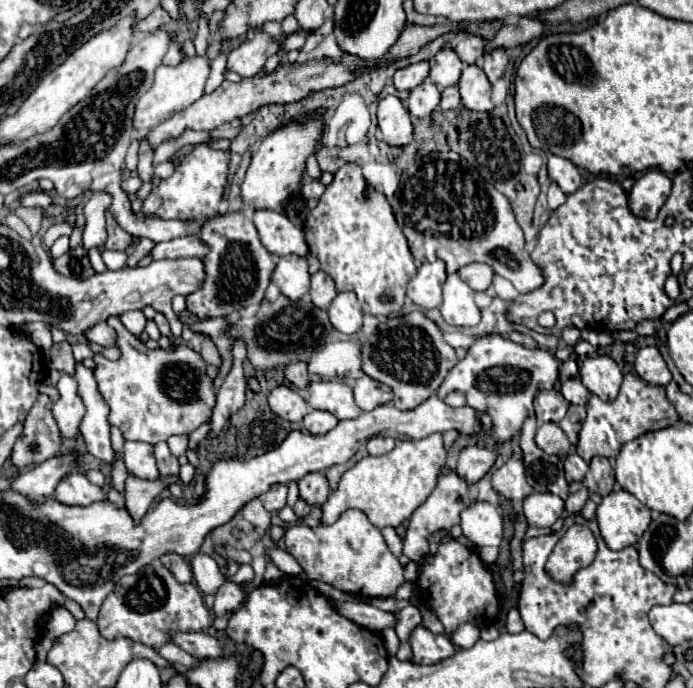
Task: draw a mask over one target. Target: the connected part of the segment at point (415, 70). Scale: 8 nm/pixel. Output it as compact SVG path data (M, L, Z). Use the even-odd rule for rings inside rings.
M421 61L421 63L409 65L405 69L399 69L395 73L395 77L393 77L393 83L395 83L395 89L397 91L411 91L419 83L423 83L427 75L429 75L429 63L427 61Z

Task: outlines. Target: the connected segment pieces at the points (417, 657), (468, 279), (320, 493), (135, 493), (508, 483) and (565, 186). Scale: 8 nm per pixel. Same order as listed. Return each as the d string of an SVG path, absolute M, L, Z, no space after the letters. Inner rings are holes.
M415 627L409 635L411 645L411 661L421 665L433 665L445 657L451 657L455 653L455 645L445 635L435 635L427 631L425 627Z
M469 263L459 271L459 277L473 289L485 291L493 281L493 269L485 263Z
M307 473L303 479L299 479L299 495L311 507L323 505L329 497L329 481L325 473Z
M129 473L125 481L125 507L129 509L131 517L139 521L147 513L147 509L153 505L155 497L173 481L177 481L175 475L159 477L155 481L145 481Z
M515 451L511 459L493 473L493 489L511 501L525 499L533 493L533 487L525 479L523 455L519 451Z
M557 155L549 157L549 177L563 189L563 193L573 193L581 185L579 169L569 159Z

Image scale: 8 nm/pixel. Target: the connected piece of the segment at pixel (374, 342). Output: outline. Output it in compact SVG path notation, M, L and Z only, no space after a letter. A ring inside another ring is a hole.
M421 311L389 317L389 321L381 323L375 333L361 337L361 359L365 375L389 385L393 389L395 407L403 411L429 399L439 389L451 367L459 361L455 349L445 343L441 327Z

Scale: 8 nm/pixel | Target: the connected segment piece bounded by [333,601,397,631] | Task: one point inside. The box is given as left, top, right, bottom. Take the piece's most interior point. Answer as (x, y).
(367, 616)

